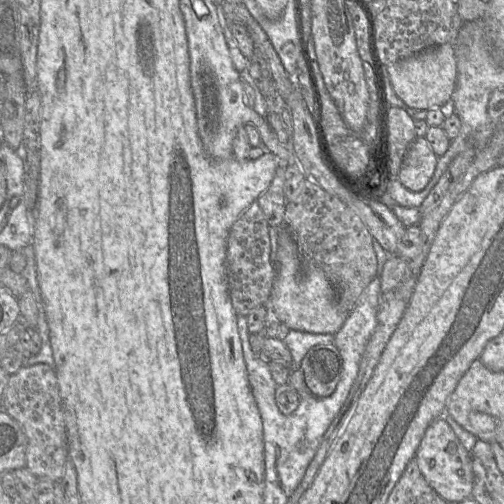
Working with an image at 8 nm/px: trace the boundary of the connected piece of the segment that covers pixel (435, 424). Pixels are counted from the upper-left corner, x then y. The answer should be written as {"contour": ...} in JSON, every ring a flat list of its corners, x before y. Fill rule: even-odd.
{"contour":[[437,418,427,427,414,458,427,483,447,502,471,497,474,485,471,454,444,419]]}

